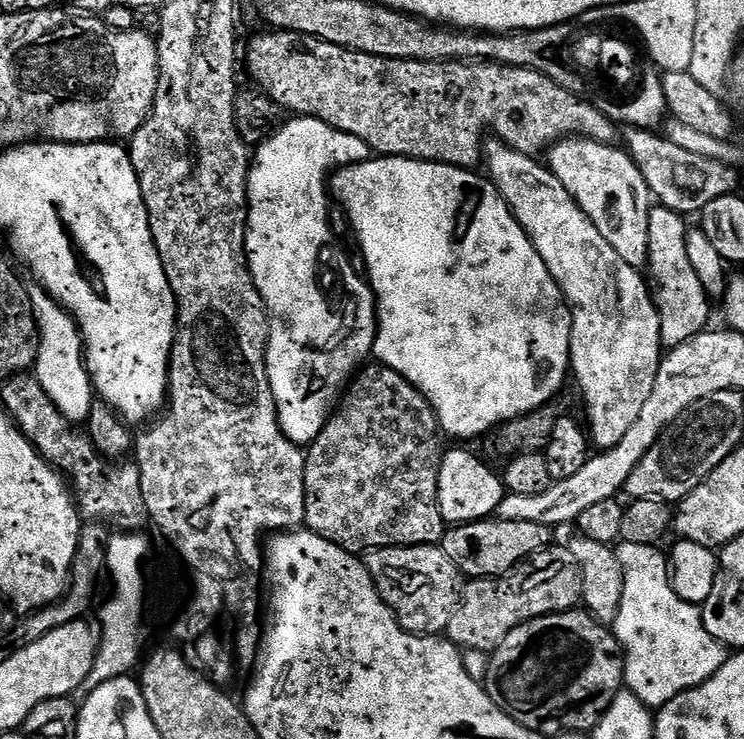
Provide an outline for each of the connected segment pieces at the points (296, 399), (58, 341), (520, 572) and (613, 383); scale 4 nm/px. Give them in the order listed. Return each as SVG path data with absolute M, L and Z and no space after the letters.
M296 116L290 120L281 123L274 135L255 149L254 163L248 169L248 233L244 249L248 252L248 269L252 272L256 289L268 307L266 366L278 410L278 422L290 442L310 446L326 426L358 366L365 363L360 352L367 353L376 341L378 320L375 315L365 315L349 324L349 321L337 318L329 311L320 292L316 292L316 284L312 284L312 260L316 260L316 248L322 248L330 240L330 184L326 178L331 177L337 168L369 159L370 149L362 138L354 138L354 134L346 134L313 116Z
M29 287L28 297L32 299L36 325L40 328L40 349L34 365L36 381L42 390L46 390L46 394L50 394L50 402L58 406L60 413L70 423L83 425L94 403L94 389L88 363L84 360L84 338L80 334L80 327L76 319L43 288Z
M559 546L545 548L542 552L535 552L507 576L476 578L465 583L460 605L454 610L454 618L450 618L446 636L461 649L473 648L491 654L518 626L539 616L575 609L583 595L580 567L572 551Z
M492 138L489 139L489 141L489 144L487 141L487 143L485 143L482 148L483 155L486 157L486 164L488 160L488 172L486 171L487 179L491 180L492 185L494 185L496 189L500 191L501 198L508 203L508 208L514 214L514 218L516 219L516 221L519 222L522 226L522 230L526 230L526 234L532 240L534 250L538 250L538 254L542 258L542 262L546 262L546 270L550 270L550 274L554 278L554 282L560 288L560 292L563 294L565 302L568 303L568 311L572 313L572 333L570 334L570 372L574 377L574 380L576 376L576 384L578 387L580 387L581 394L584 395L585 406L588 407L588 422L586 420L586 431L590 437L591 443L595 445L595 447L597 444L597 449L600 450L618 446L618 442L622 442L622 438L626 438L626 430L630 430L630 426L634 426L634 422L638 422L638 414L642 414L642 406L646 406L646 398L650 398L650 390L654 390L654 378L658 374L658 370L660 369L660 362L662 359L662 345L660 342L660 319L658 318L658 310L656 309L656 304L654 303L654 301L652 301L652 293L650 291L649 281L645 279L643 275L641 275L638 269L636 269L634 266L630 266L626 262L626 258L622 258L622 254L618 254L618 250L614 250L614 246L610 246L610 242L606 242L606 238L602 238L602 234L598 234L598 226L594 226L594 222L590 222L590 218L586 218L586 214L583 212L583 210L580 209L580 207L578 206L578 202L574 202L574 198L571 194L568 193L568 191L566 190L566 186L562 186L562 182L558 182L558 178L553 174L551 168L541 163L541 161L537 159L537 157L527 156L526 154L522 154L521 152L515 152L513 148L511 148L510 146L506 146L500 140Z

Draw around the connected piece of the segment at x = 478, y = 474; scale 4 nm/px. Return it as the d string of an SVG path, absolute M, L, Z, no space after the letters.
M449 447L440 459L438 470L438 510L442 510L442 518L445 525L455 526L457 524L469 524L475 520L487 520L498 510L498 506L504 501L506 489L503 479L488 464L483 464L472 452L467 452L467 447Z

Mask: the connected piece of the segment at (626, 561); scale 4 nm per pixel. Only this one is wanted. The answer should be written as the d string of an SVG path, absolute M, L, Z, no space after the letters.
M621 543L615 549L624 567L622 606L614 631L624 648L624 683L646 707L658 710L680 692L706 682L724 665L726 649L709 634L701 609L678 598L672 589L667 555L650 544Z

